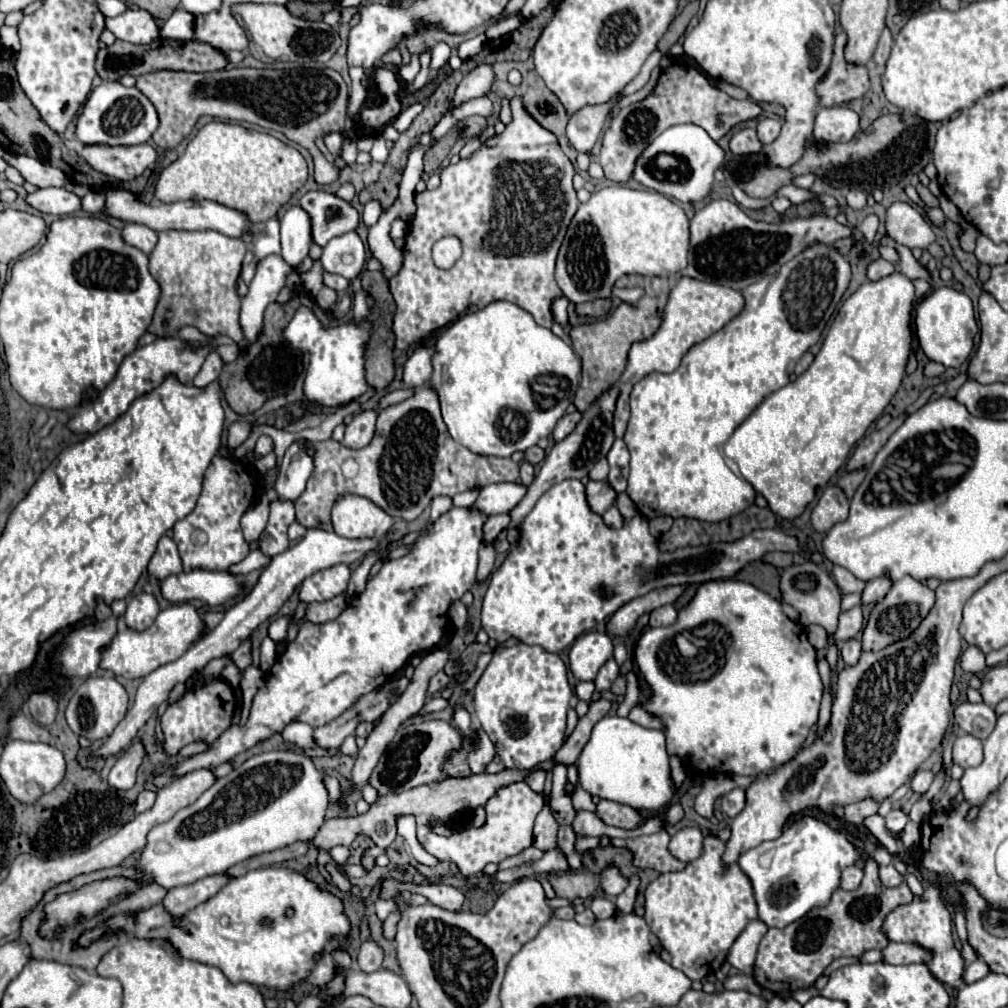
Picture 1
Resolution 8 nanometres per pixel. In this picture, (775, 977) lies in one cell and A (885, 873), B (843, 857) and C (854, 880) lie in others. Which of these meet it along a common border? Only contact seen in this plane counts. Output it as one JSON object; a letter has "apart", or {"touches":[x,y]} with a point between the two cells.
{"A":{"touches":[882,883]},"B":{"touches":[806,912]},"C":{"touches":[855,887]}}

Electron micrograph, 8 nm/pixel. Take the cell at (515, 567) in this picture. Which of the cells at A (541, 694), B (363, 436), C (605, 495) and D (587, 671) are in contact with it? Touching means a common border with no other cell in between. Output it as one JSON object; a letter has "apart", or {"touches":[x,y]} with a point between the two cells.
{"A":{"touches":[540,646]},"B":"apart","C":{"touches":[589,505]},"D":{"touches":[578,636]}}

